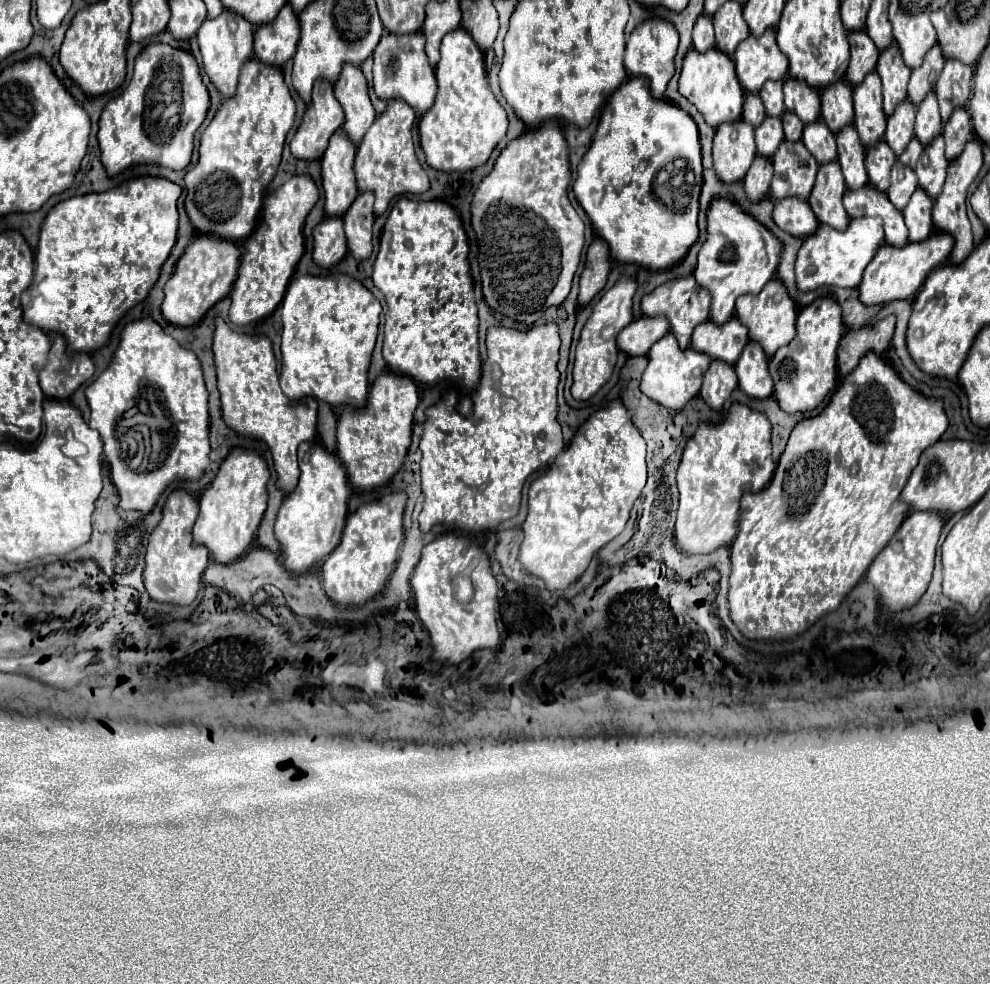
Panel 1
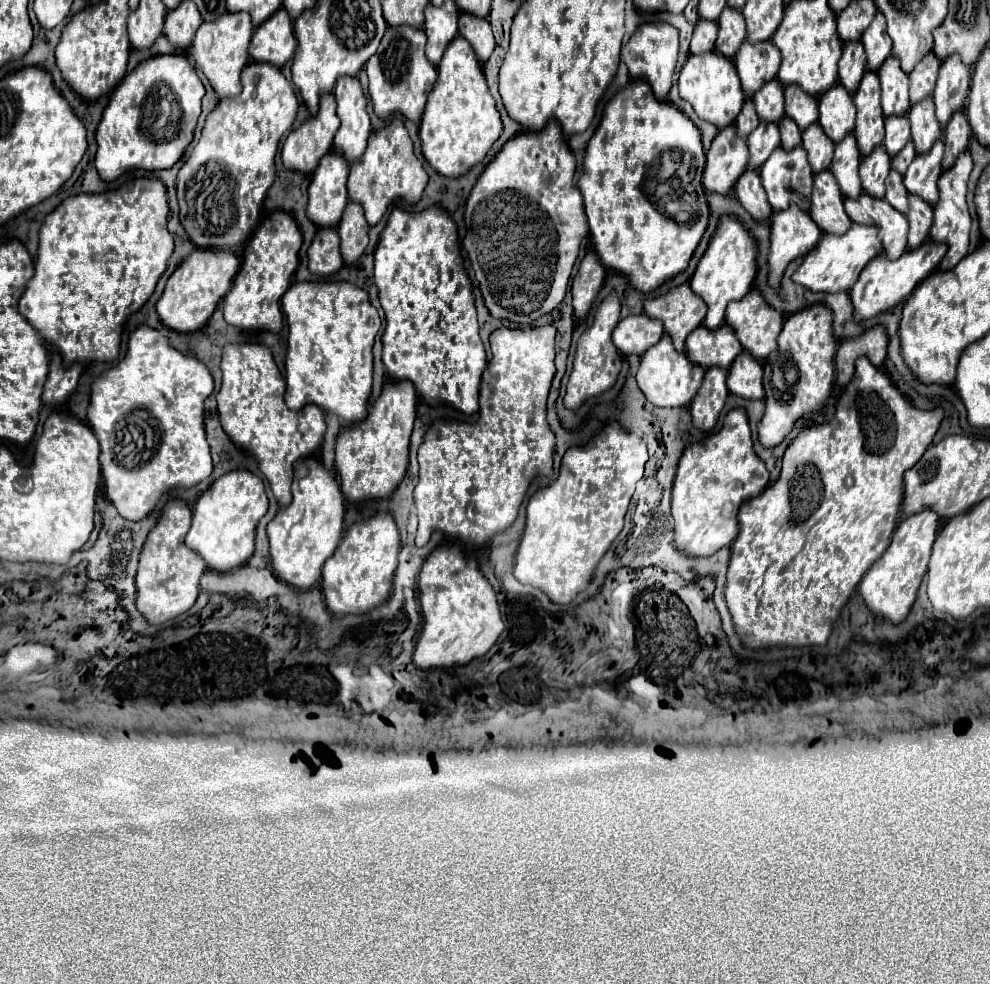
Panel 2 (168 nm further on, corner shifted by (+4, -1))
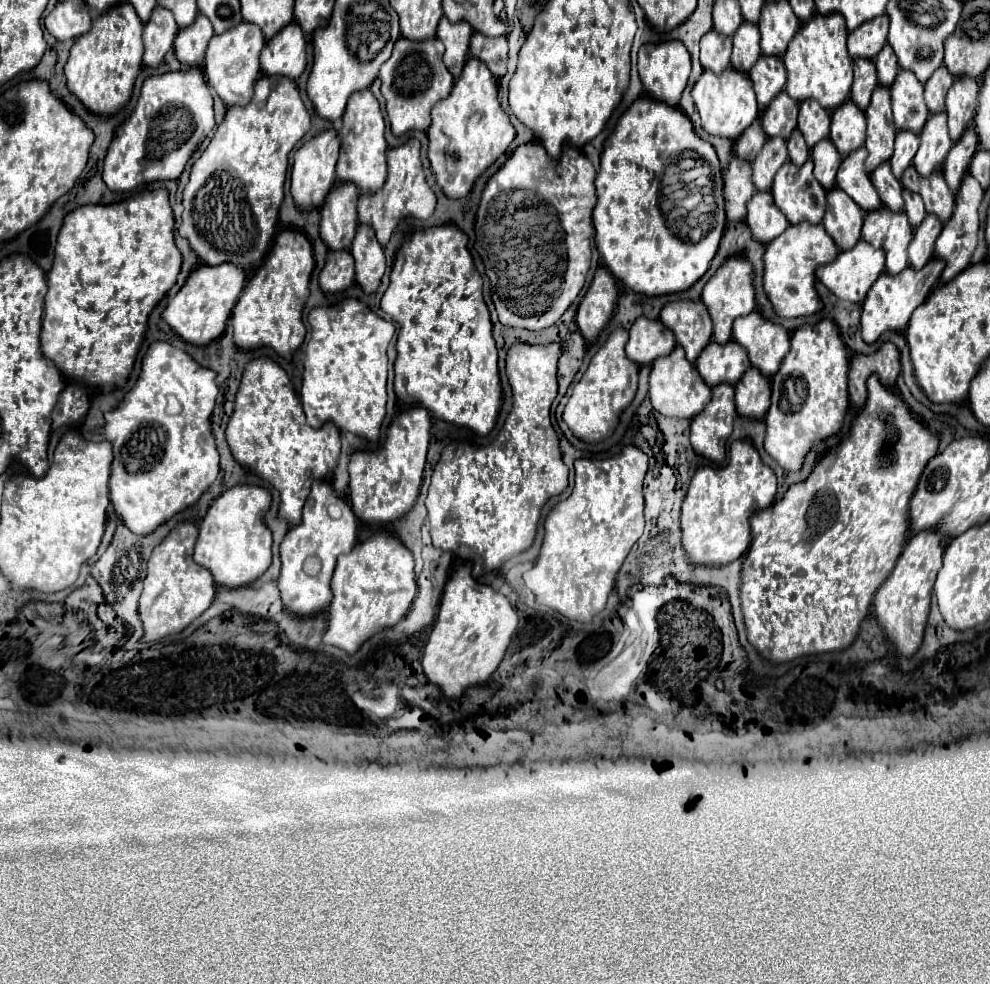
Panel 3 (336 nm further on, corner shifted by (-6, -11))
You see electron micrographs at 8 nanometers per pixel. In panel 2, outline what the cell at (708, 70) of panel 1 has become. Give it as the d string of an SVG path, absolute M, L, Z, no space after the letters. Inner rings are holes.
M711 51L707 55L689 55L687 63L681 69L679 75L679 95L681 99L689 101L695 109L695 113L719 129L733 125L743 103L745 103L745 93L739 83L739 75L735 71L735 65L731 59L719 55L717 51Z

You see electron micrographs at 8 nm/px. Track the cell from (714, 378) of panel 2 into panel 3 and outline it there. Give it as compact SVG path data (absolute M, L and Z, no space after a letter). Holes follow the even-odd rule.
M721 383L713 387L713 399L691 421L691 445L693 449L711 459L723 461L725 459L725 443L731 435L735 419L735 405L733 405L733 387Z

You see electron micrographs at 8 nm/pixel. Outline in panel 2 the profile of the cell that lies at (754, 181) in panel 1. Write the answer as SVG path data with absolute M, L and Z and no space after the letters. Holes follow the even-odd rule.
M745 171L735 185L735 193L737 193L739 203L745 207L745 211L755 221L769 223L769 219L773 215L773 207L767 201L767 193L761 185L761 179L759 179L757 171Z

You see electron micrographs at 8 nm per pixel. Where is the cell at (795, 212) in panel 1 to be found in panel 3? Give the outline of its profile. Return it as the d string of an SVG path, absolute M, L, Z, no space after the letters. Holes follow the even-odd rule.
M789 225L785 233L781 233L777 239L773 239L767 245L765 253L765 293L769 301L775 307L775 313L779 317L801 317L801 315L813 315L821 309L821 301L815 293L815 269L819 265L831 263L839 255L837 245L833 239L825 233L823 225Z

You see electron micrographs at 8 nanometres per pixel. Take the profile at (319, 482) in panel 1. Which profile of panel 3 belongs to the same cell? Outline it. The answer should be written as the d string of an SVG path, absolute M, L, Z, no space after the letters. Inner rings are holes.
M325 479L315 481L311 493L303 507L303 519L299 525L291 527L279 545L281 557L281 577L279 577L279 591L283 605L293 611L295 615L315 615L323 607L331 603L331 575L335 569L335 561L341 553L347 553L355 545L357 533L357 519L351 507L335 493L333 485ZM329 507L339 507L341 517L331 519Z

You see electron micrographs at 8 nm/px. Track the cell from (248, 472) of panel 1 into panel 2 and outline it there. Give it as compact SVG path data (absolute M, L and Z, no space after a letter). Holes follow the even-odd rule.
M247 469L229 471L219 477L195 503L193 525L185 537L185 543L203 557L211 571L241 567L255 551L255 527L265 513L267 495L263 481Z

